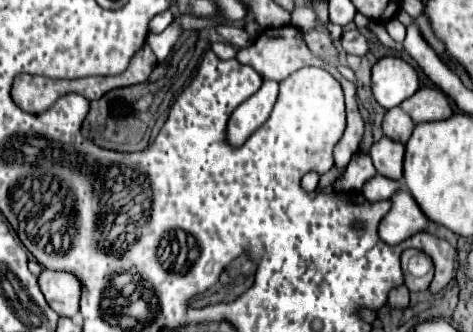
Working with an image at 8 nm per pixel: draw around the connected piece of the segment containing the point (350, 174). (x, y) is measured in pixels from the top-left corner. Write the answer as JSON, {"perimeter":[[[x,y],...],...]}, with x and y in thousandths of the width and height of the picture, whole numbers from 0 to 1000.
{"perimeter":[[[753,461],[740,479],[727,533],[706,551],[706,569],[710,575],[744,575],[744,569],[761,575],[765,557],[791,527],[795,527],[795,509],[786,497],[786,479],[774,461]]]}

